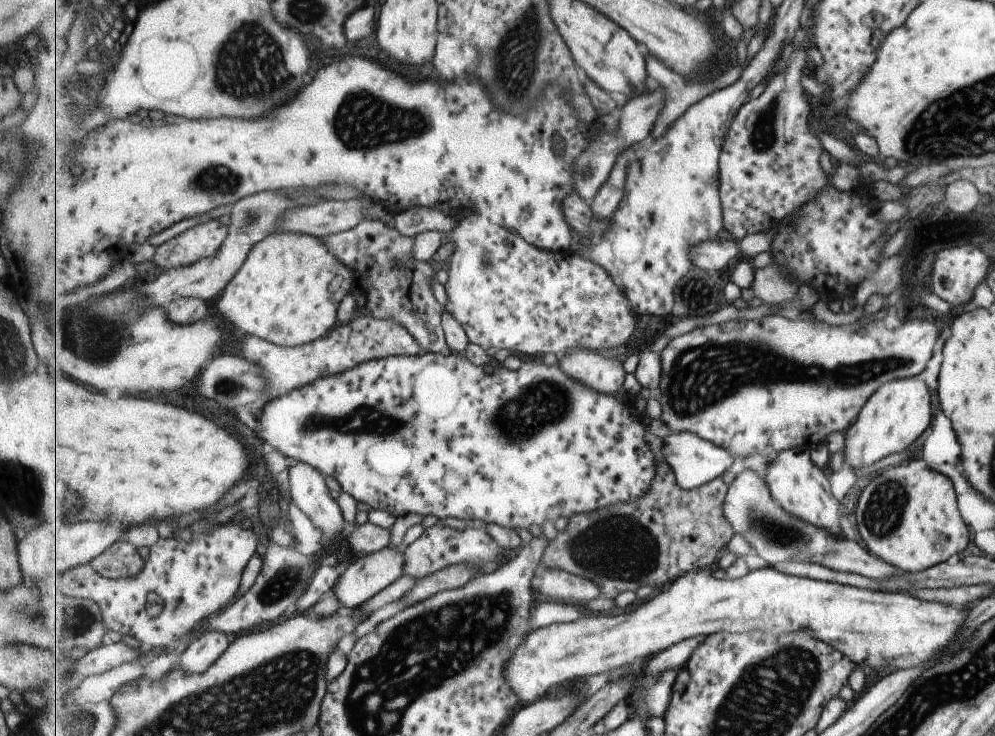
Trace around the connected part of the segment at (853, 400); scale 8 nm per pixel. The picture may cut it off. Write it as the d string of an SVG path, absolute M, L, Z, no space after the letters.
M771 315L695 329L671 339L661 352L664 375L660 384L659 400L663 409L660 420L671 432L696 434L727 449L738 461L753 455L775 457L790 448L810 451L829 432L849 428L881 384L917 376L929 360L935 340L934 324L917 319L887 330L877 328L873 322L833 326L811 318L790 320Z

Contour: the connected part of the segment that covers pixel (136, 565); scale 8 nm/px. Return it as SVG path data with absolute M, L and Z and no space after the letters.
M123 539L112 544L103 554L90 562L103 576L118 579L138 575L145 560L131 542Z

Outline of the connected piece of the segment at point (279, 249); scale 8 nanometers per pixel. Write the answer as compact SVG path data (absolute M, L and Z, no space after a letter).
M271 233L250 252L243 268L217 298L219 316L225 316L241 336L259 337L282 347L296 347L325 338L337 325L337 310L355 284L349 267L326 245L323 237L307 233Z

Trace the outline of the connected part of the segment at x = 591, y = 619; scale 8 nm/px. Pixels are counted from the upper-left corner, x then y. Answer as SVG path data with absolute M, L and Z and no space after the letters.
M773 567L750 572L747 576L738 579L726 576L719 578L713 574L713 569L707 568L680 576L670 584L667 590L642 603L632 612L623 612L615 616L609 616L609 614L582 616L572 623L555 623L547 628L534 630L533 634L523 642L523 646L515 652L513 660L508 664L506 677L524 704L535 702L559 684L583 680L583 678L611 672L623 666L637 667L643 660L648 659L647 656L657 655L675 646L677 642L683 642L695 636L709 636L709 634L725 632L725 630L739 633L755 630L781 635L805 631L817 640L831 645L831 648L837 648L837 652L845 655L857 665L875 668L879 662L879 666L911 668L915 664L921 664L939 656L941 648L945 648L951 640L955 640L955 628L959 626L965 614L967 612L961 612L955 607L928 603L903 593L882 593L850 585L802 578L777 572Z

